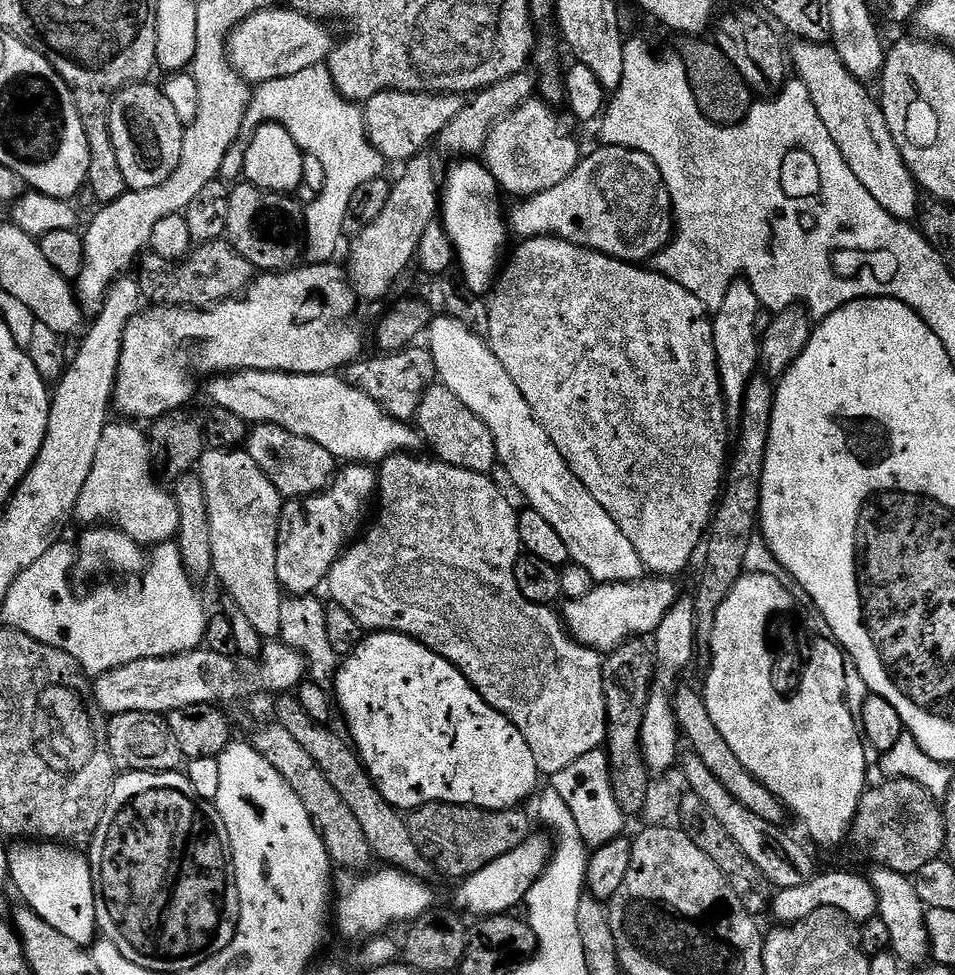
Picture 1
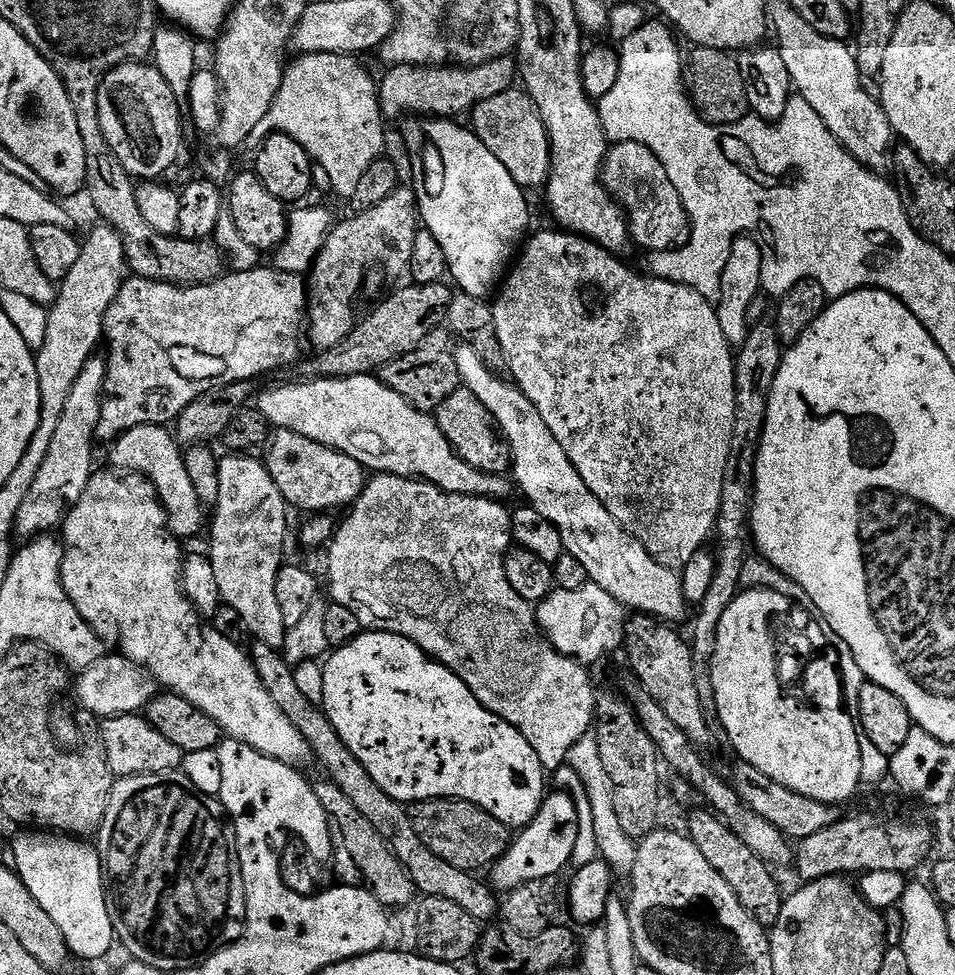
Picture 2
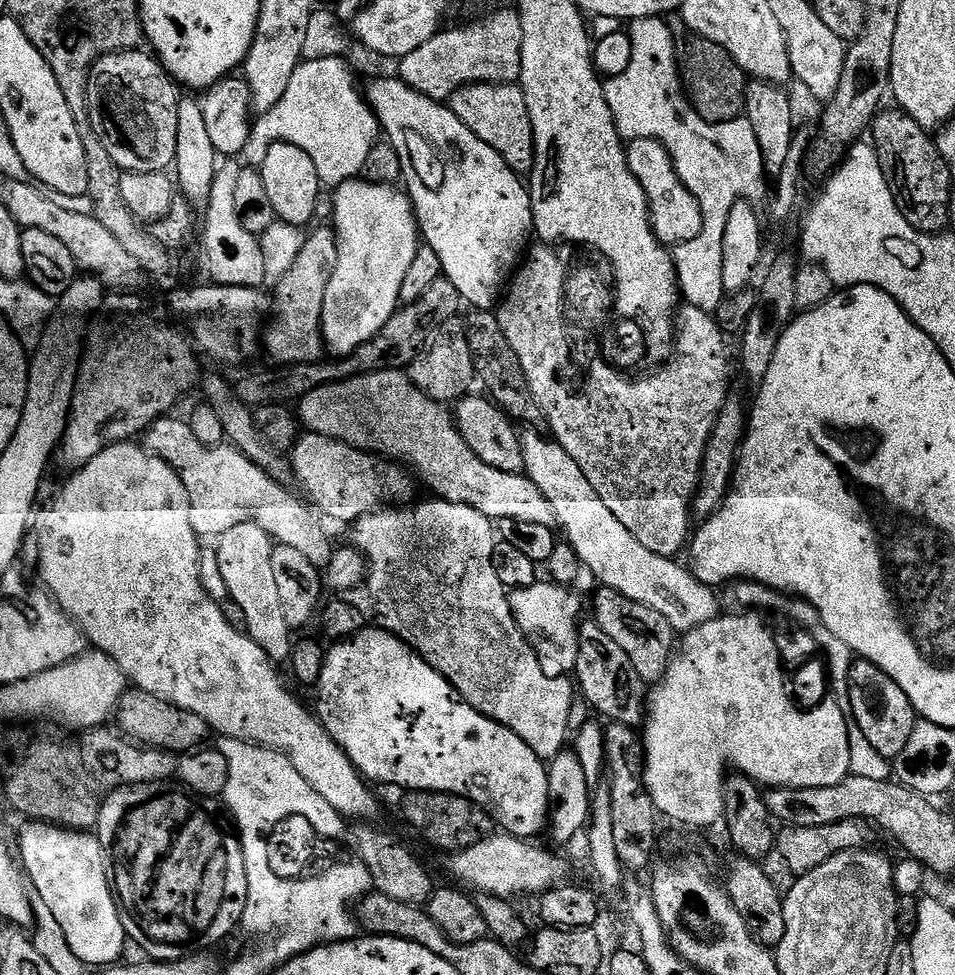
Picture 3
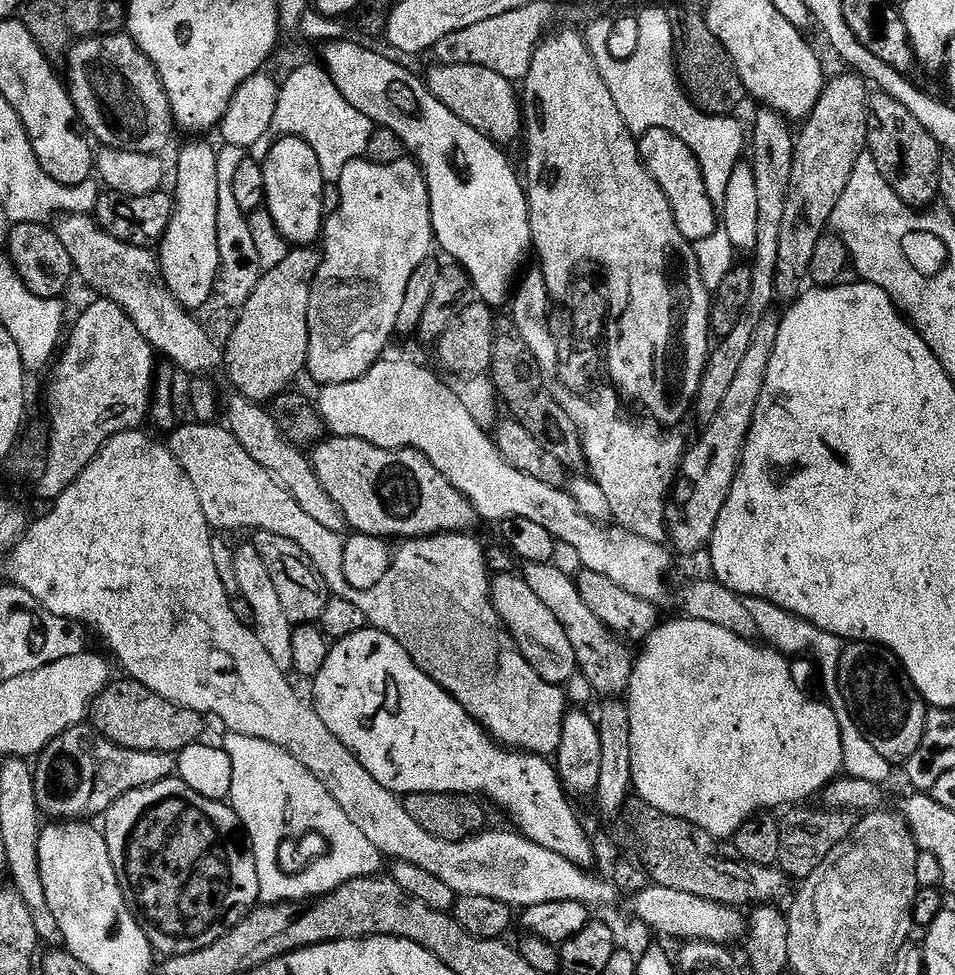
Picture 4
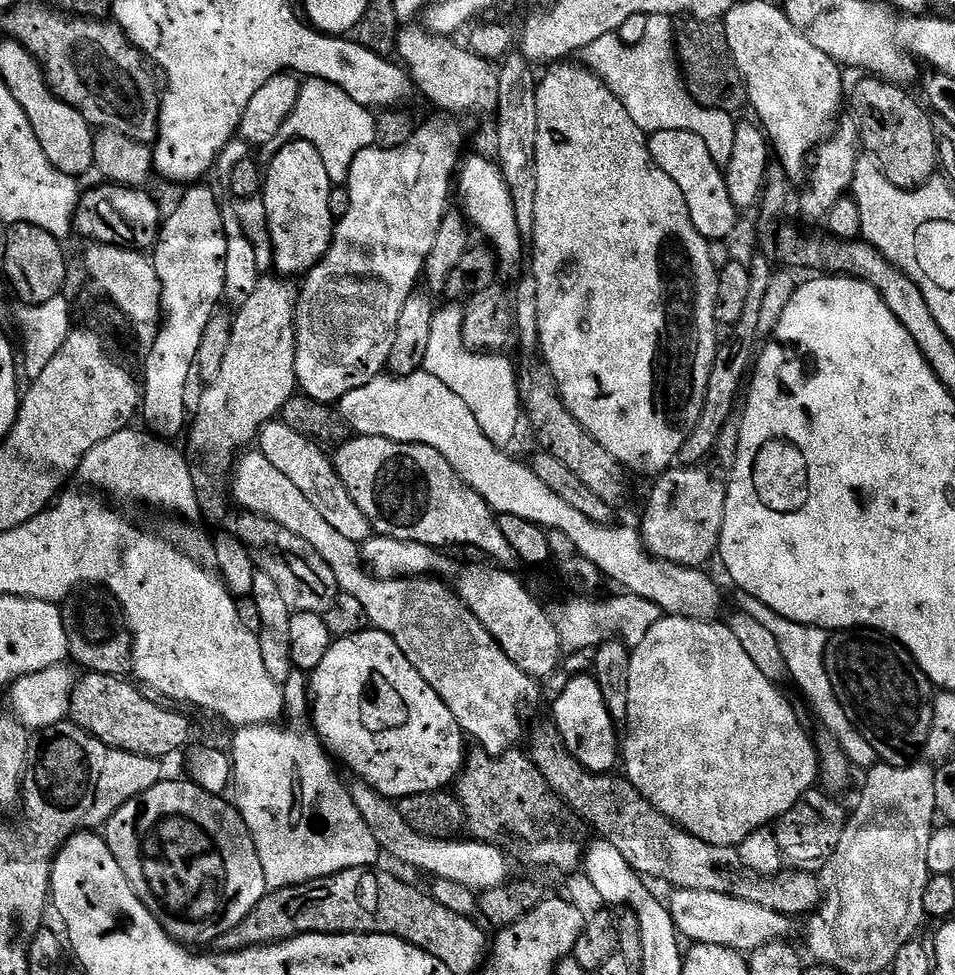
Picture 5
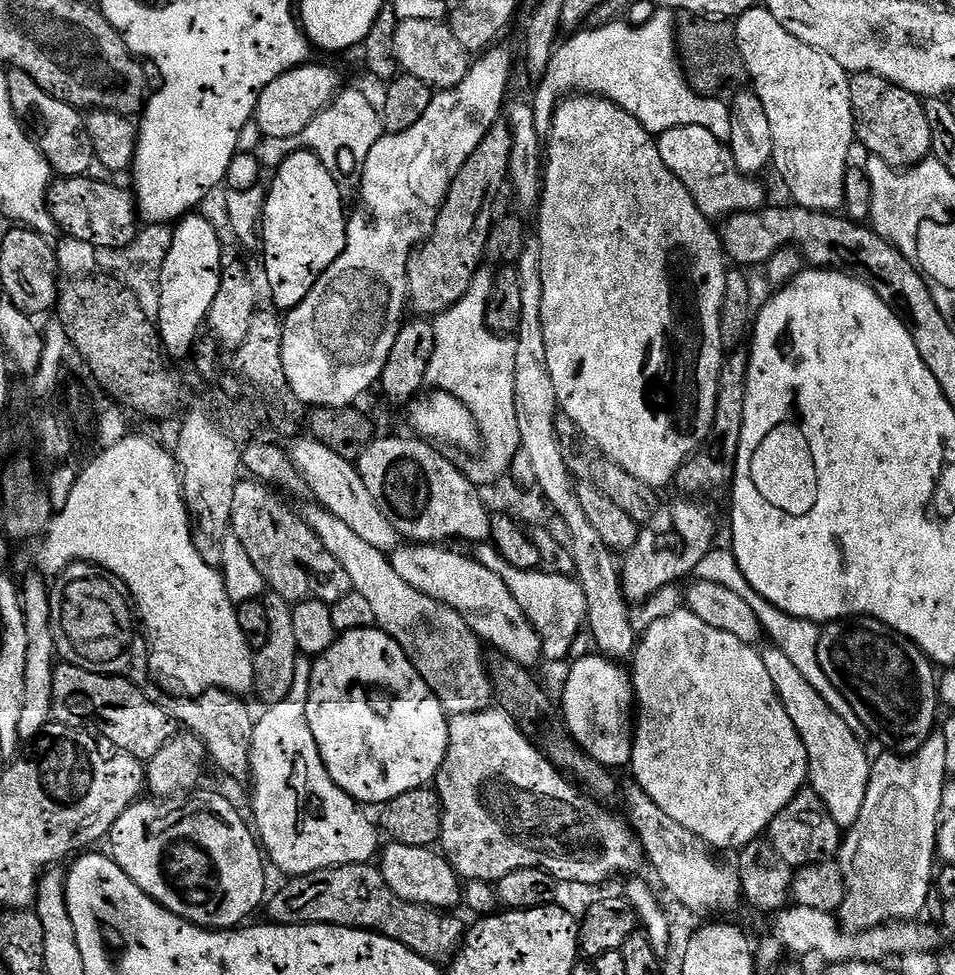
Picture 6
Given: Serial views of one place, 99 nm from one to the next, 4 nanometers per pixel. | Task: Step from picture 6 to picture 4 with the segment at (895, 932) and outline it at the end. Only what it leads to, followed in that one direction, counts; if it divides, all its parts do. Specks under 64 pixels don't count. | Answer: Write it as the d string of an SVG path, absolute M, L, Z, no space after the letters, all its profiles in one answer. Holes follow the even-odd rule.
M652 884L640 893L633 895L630 902L636 916L648 928L662 932L666 936L678 936L679 941L708 941L714 944L731 945L745 935L746 916L743 911L715 904L694 894L682 894L682 890L670 890L666 886Z

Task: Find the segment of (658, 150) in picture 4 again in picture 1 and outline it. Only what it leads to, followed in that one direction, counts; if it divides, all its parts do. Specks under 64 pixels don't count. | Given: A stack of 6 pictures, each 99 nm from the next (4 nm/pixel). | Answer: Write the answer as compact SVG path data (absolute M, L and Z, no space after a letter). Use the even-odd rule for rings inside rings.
M604 144L600 146L593 156L585 155L581 159L580 165L572 171L570 178L566 178L566 182L558 182L558 186L553 186L551 190L546 190L537 196L530 196L519 201L520 204L513 210L512 216L510 212L510 228L513 233L517 232L517 237L527 238L529 236L557 236L560 240L565 240L571 244L577 244L583 248L589 248L595 252L601 252L607 256L613 256L619 260L627 260L629 262L648 262L662 251L663 248L671 242L674 235L674 213L672 210L672 199L666 190L666 182L662 182L662 174L658 170L658 166L654 166L654 162L646 155L645 152L638 150L630 150L622 146L610 146Z

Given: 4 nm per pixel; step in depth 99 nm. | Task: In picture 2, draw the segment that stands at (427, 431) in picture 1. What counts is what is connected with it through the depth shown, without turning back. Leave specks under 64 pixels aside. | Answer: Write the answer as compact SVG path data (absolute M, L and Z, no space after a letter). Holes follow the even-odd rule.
M463 386L456 388L454 394L450 394L436 407L434 415L436 425L440 427L442 434L446 434L446 442L450 442L452 449L467 464L483 472L497 474L507 473L511 469L512 451L508 441L504 439L490 410L486 410L486 406L482 406L482 402L478 402L478 398L474 398L474 394L470 394L468 388Z

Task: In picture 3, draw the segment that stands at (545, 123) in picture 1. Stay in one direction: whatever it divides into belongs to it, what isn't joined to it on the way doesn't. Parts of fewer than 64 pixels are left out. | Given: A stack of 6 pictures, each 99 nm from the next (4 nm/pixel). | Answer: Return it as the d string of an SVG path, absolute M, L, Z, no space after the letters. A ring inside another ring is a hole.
M519 83L515 84L465 84L464 87L453 94L450 101L452 112L486 146L498 150L498 154L517 174L531 173L536 157L534 146L534 130L530 122L530 110L526 106L524 92L520 89Z

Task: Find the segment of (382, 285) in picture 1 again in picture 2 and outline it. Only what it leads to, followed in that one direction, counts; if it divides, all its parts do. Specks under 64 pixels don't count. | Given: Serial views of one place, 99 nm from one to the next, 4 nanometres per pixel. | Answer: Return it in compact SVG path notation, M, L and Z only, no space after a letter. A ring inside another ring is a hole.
M401 186L378 206L361 211L361 216L333 223L318 258L312 263L307 277L310 303L306 313L306 336L312 339L313 349L338 346L352 333L358 323L356 295L368 276L368 268L385 264L388 268L407 269L414 238L418 231L416 190ZM417 224L417 225L416 225ZM312 276L312 277L311 277Z

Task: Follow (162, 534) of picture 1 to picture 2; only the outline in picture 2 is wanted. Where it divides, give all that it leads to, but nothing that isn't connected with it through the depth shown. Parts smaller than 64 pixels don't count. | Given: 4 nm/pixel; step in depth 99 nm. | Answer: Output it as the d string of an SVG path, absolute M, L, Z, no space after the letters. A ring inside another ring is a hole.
M147 424L134 426L134 430L126 430L119 438L111 441L113 469L124 474L139 474L151 480L156 493L160 496L165 512L168 513L168 531L177 538L196 536L200 527L205 527L205 505L201 504L194 486L190 482L190 474L186 474L186 462L181 445L174 439L173 433L163 424Z

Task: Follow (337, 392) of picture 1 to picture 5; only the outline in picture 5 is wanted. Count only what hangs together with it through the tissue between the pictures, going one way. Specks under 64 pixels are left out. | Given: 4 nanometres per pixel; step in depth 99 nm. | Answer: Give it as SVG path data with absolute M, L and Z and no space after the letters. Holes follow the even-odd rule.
M423 370L409 376L381 374L370 382L358 386L358 390L350 390L350 394L343 396L338 402L338 411L356 436L381 436L403 444L425 444L436 448L438 454L442 454L442 458L446 458L446 462L454 466L456 473L489 504L493 512L500 516L514 514L518 518L526 518L545 530L549 528L562 530L562 534L567 534L570 542L574 542L577 553L590 558L590 562L598 566L600 573L611 583L613 580L614 583L621 584L620 588L625 593L632 593L657 603L662 612L670 616L710 621L715 621L719 617L716 615L720 612L720 588L707 576L707 571L687 568L669 560L658 560L645 548L644 538L635 527L615 528L615 523L612 522L599 524L586 518L586 514L582 514L581 511L574 510L574 506L570 506L563 498L558 498L558 494L554 494L554 490L550 490L550 486L546 486L546 482L542 482L542 478L538 478L538 474L534 474L525 461L523 464L522 461L507 456L504 453L507 451L490 442L490 438L482 434L482 426L474 422L470 406L466 406L466 402L462 402L462 398L458 398L458 394L454 394L454 390L446 386L446 382L438 382L434 374Z

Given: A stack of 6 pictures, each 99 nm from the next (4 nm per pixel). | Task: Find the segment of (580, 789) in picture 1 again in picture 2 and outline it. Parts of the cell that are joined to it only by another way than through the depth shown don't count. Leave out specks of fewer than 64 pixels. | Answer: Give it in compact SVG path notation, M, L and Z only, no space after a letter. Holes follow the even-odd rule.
M593 726L578 738L578 742L570 748L565 763L576 772L582 780L586 796L588 798L588 811L591 814L591 821L594 825L594 838L599 857L607 862L612 868L615 877L631 877L634 868L634 859L637 858L637 843L626 834L617 819L612 799L612 781L604 769L598 748L598 734Z

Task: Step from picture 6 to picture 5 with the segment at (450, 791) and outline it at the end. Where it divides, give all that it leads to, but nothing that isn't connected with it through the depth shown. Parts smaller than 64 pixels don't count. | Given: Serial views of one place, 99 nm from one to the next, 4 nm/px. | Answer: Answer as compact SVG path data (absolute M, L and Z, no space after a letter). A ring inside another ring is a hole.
M483 750L469 751L464 761L464 771L454 784L454 795L464 808L466 832L473 840L502 848L509 857L525 860L528 864L541 864L544 868L557 868L572 872L581 867L586 839L585 825L580 817L548 787L544 775L527 751L513 750L502 756L492 756Z

